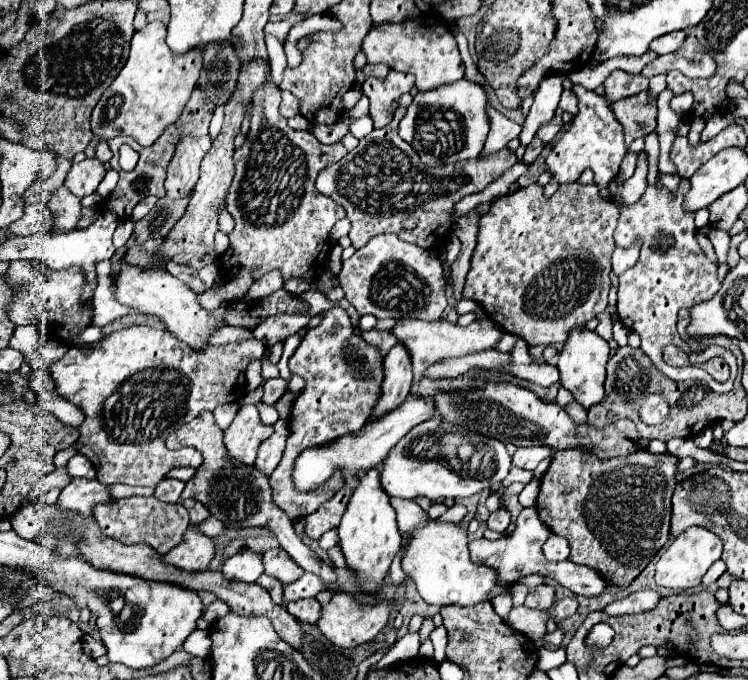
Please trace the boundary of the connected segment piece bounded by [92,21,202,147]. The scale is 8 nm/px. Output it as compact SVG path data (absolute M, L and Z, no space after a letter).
M152 21L142 31L136 31L124 69L104 91L92 111L92 133L100 141L130 135L144 147L152 145L164 129L180 117L190 93L196 87L200 61L200 49L192 49L184 55L172 55L166 45L166 25L160 21Z

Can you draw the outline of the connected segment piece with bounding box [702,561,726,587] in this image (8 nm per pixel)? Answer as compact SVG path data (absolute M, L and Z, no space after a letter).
M716 561L716 563L708 569L708 573L704 575L702 585L704 585L704 587L708 587L708 585L710 585L710 583L714 583L722 573L726 573L726 565L724 565L722 561Z

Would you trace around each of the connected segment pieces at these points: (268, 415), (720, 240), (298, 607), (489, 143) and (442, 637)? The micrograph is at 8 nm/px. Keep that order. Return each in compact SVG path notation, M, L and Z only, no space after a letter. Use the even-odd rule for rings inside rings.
M262 401L258 403L258 411L260 411L260 417L262 417L262 423L264 423L264 425L274 425L274 423L278 421L276 409L274 409L274 407L268 409L268 405L264 405Z
M711 228L708 238L710 239L714 251L716 253L717 259L719 261L726 261L727 252L729 250L730 236L727 232Z
M304 599L288 605L288 613L302 623L316 623L320 617L320 603L316 599Z
M490 99L486 101L486 111L488 111L488 117L490 117L490 133L488 133L488 139L486 139L486 147L482 149L482 153L494 153L494 151L500 151L510 139L516 139L522 131L522 125L506 119L500 111L496 111L492 105L490 105Z
M444 626L437 627L433 630L429 637L434 647L433 660L440 664L446 659L446 646L448 642L447 631Z

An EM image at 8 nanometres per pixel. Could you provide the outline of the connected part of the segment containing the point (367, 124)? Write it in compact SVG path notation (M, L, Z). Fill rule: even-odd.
M369 115L357 119L349 126L349 132L357 139L368 135L374 129L373 121Z

